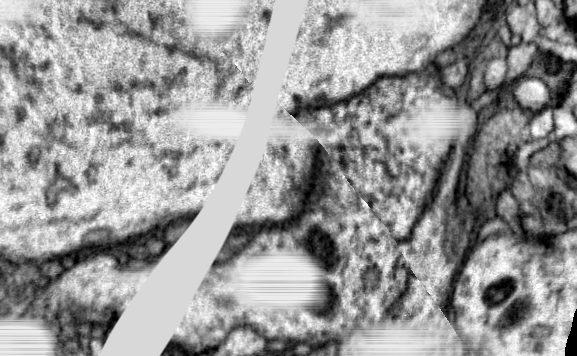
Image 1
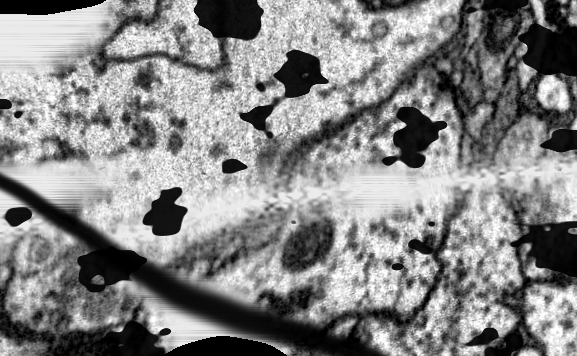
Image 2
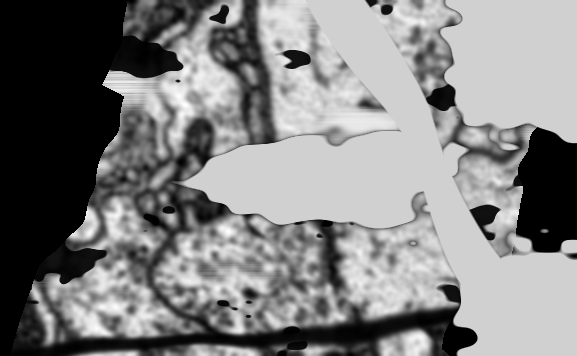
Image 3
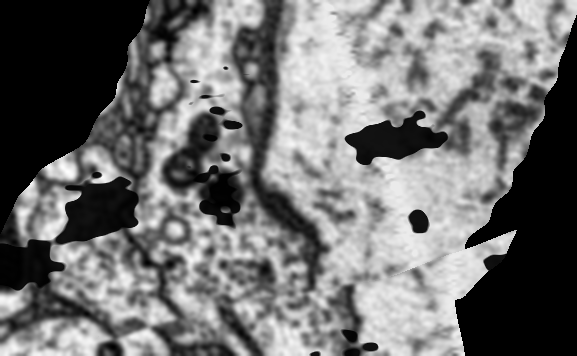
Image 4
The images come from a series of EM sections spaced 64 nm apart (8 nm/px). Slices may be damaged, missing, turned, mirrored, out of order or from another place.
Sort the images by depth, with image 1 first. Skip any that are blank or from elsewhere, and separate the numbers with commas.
1, 4, 3, 2

